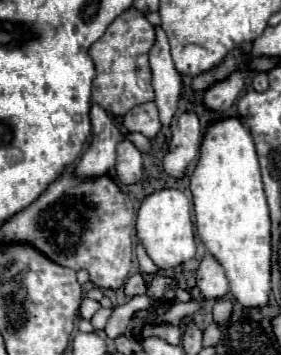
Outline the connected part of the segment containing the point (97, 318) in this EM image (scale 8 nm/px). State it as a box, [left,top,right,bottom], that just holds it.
[92,307,114,331]

